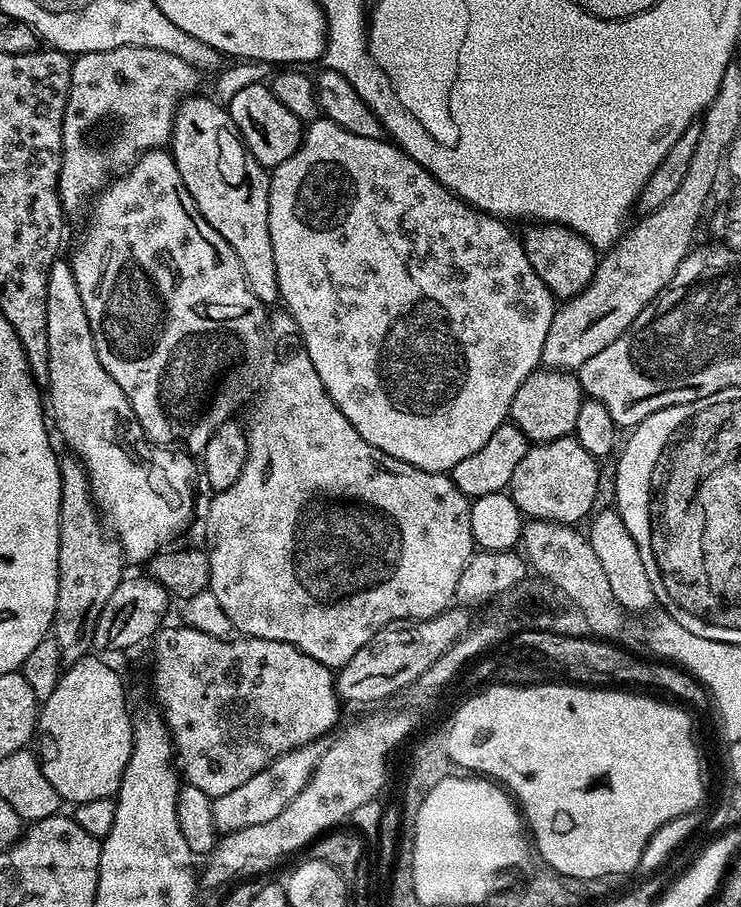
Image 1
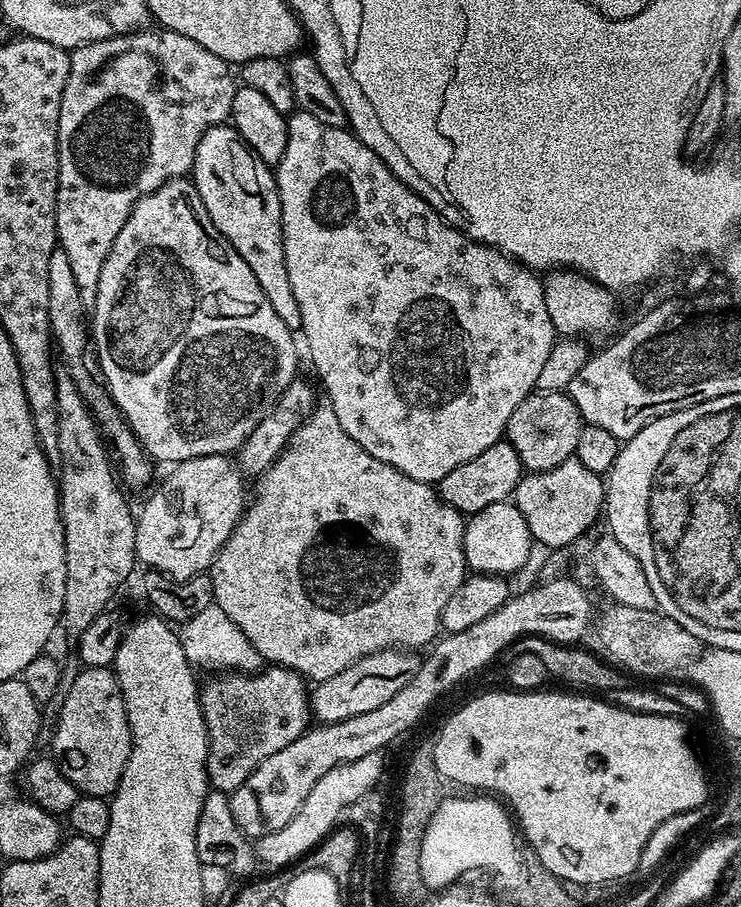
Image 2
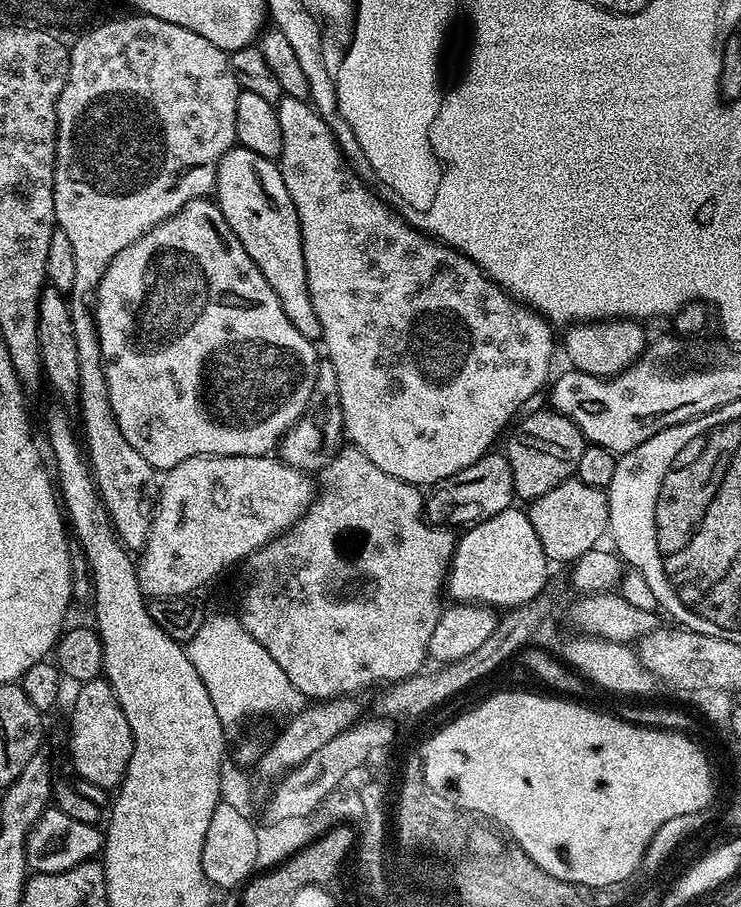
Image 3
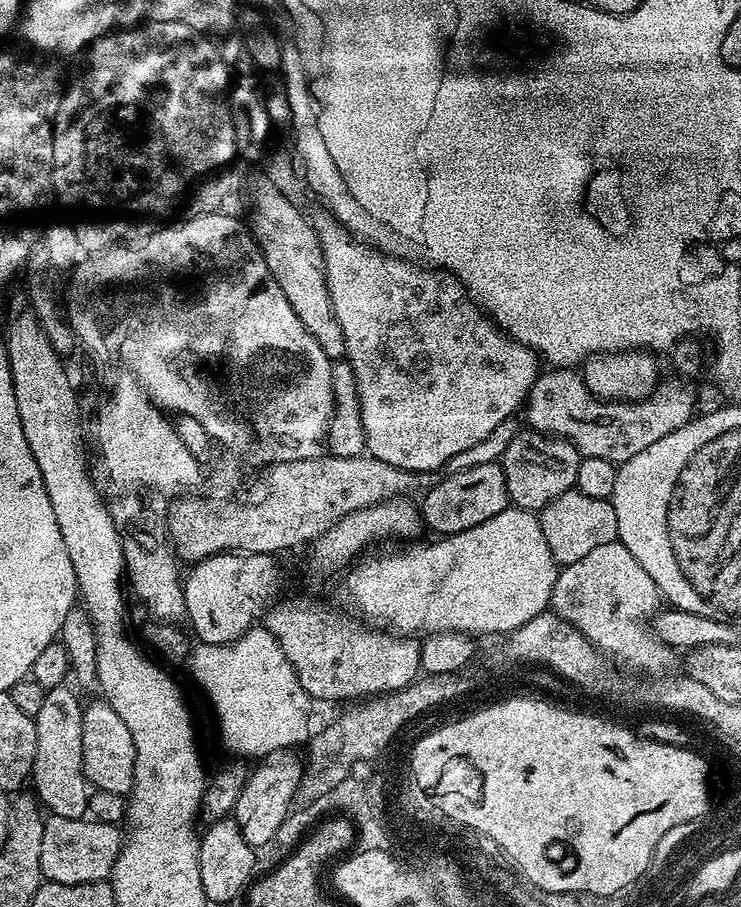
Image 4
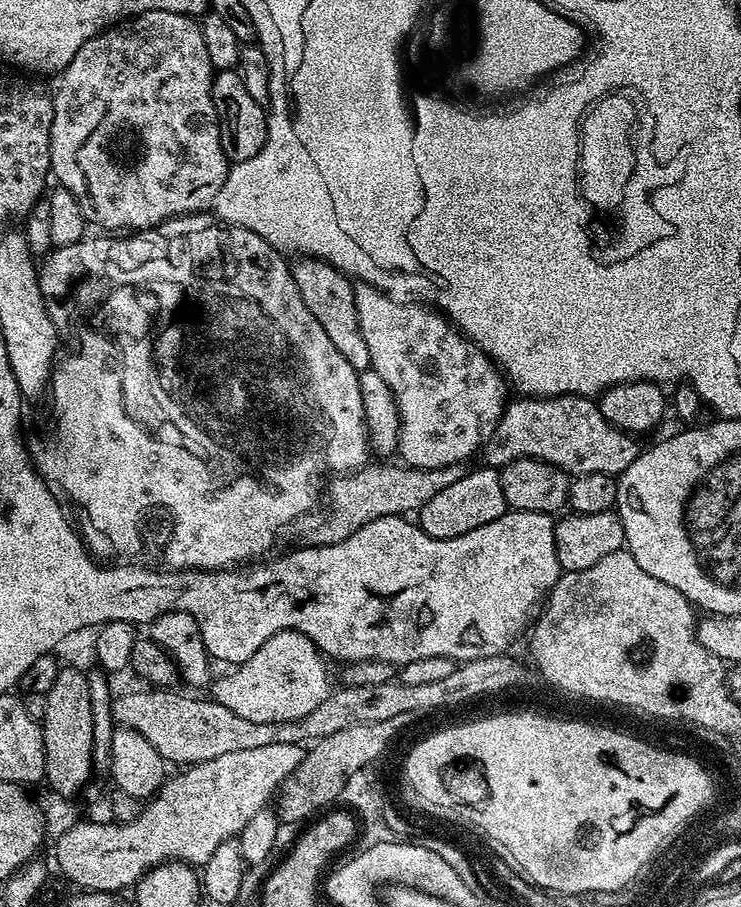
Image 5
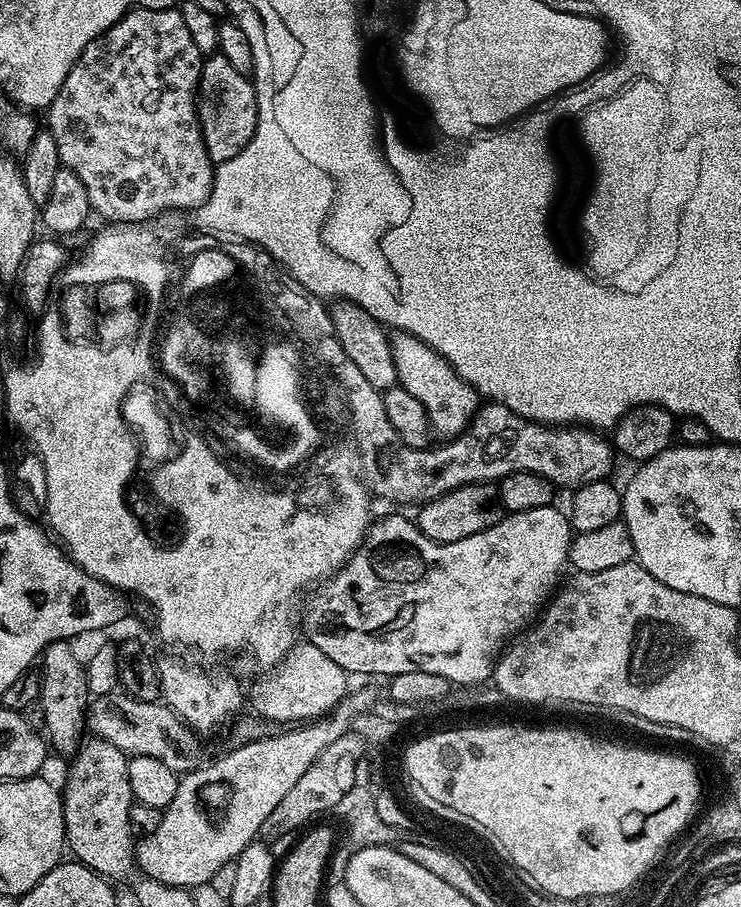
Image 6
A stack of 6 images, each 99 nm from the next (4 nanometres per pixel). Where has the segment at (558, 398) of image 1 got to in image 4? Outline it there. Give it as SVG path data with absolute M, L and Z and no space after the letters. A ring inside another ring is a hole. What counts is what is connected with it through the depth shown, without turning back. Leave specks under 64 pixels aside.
M521 430L498 461L506 474L509 501L515 507L525 508L527 512L539 513L541 508L554 502L558 494L566 494L575 489L581 459L578 449L568 440L545 436L543 432Z

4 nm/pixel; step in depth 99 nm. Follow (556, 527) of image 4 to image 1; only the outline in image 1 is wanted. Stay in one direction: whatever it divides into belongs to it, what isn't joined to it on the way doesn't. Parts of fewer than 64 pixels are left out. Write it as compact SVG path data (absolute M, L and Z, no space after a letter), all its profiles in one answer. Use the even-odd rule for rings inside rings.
M575 435L551 440L549 444L533 443L526 458L522 458L522 462L518 462L514 469L511 498L525 517L549 520L555 524L579 525L579 520L597 507L600 468L596 464L599 464L597 457L591 456L586 446L576 441Z

